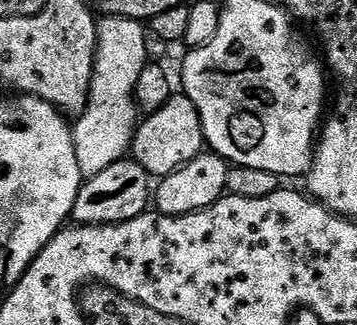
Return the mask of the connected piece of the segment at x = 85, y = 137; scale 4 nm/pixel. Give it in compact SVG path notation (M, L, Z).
M100 17L98 26L97 54L95 55L94 76L88 92L87 104L78 115L78 122L74 123L74 153L77 155L77 164L84 179L91 179L101 174L106 167L124 159L132 149L134 130L139 124L138 104L135 103L137 81L144 66L149 63L147 56L147 40L149 36L146 27L135 19Z

